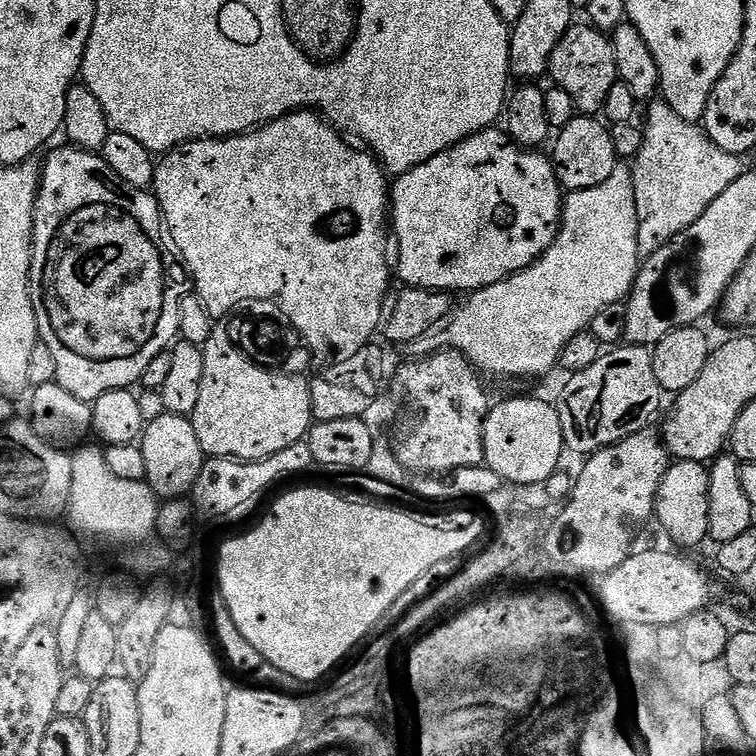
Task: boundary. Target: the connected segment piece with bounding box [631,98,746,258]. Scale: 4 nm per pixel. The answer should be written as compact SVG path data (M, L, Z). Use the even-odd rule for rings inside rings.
M656 98L647 105L648 124L644 128L644 145L631 165L634 178L634 202L638 206L638 246L641 257L653 256L663 244L668 244L679 232L685 232L702 214L706 214L706 206L726 190L746 170L741 157L722 150L722 146L714 146L714 142L705 134L699 123L691 124L686 118L678 118L674 110L663 98Z

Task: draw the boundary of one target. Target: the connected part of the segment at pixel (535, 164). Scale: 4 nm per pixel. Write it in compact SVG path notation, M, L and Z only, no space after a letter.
M493 126L487 128L485 132L474 134L462 142L458 142L452 148L442 150L442 154L430 158L430 162L422 162L422 166L414 166L409 172L395 177L390 188L390 224L394 229L395 251L396 248L400 251L400 276L404 279L405 285L413 288L431 288L433 292L471 294L486 286L494 286L507 276L529 268L534 261L544 255L546 250L550 250L550 246L556 240L556 235L560 233L560 221L564 214L565 197L565 193L560 187L560 180L556 177L556 167L543 151L522 148L512 141L507 131L500 129L499 132L498 129L499 127Z

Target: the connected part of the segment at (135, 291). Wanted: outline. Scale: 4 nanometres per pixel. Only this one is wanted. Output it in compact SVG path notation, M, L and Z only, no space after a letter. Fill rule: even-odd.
M75 146L63 147L53 147L47 153L48 161L42 164L40 193L36 195L36 217L32 231L32 269L30 270L32 301L40 331L39 343L50 346L50 354L54 354L56 383L62 386L62 390L70 390L74 398L91 402L102 398L102 394L110 390L131 389L139 385L142 374L146 374L146 366L150 366L150 362L154 362L158 354L171 349L180 334L178 310L182 298L189 295L190 277L183 263L178 262L166 239L166 225L161 217L160 204L155 195L151 191L130 186L130 182L122 182L122 178L118 178L118 174L114 174L111 166L104 161L103 155L85 152L83 148Z

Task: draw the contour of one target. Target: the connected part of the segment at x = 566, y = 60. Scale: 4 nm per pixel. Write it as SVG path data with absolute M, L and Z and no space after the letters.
M588 22L573 23L562 42L554 48L548 76L555 87L566 90L566 94L574 98L577 113L590 117L603 113L606 94L610 94L610 86L618 83L611 39Z

